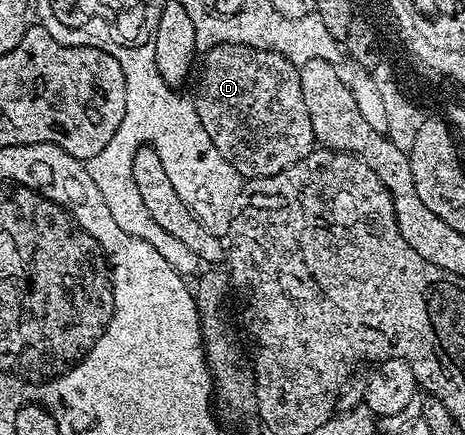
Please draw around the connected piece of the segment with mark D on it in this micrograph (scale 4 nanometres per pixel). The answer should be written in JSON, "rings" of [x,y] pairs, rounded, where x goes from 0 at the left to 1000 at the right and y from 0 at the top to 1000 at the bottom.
{"rings":[[[467,97],[452,103],[439,117],[439,124],[441,136],[434,143],[430,136],[428,143],[432,182],[424,189],[424,216],[419,214],[424,264],[437,285],[437,294],[445,294],[445,313],[454,313],[454,331],[462,340],[471,340],[471,359],[480,359],[480,368],[488,368],[488,377],[497,377],[497,386],[505,386],[505,395],[516,400],[520,411],[533,414],[540,409],[563,409],[566,405],[591,405],[591,395],[609,395],[609,386],[626,386],[626,377],[652,368],[677,343],[677,320],[673,315],[673,297],[669,294],[669,257],[660,257],[660,230],[652,230],[647,163],[639,147],[596,117],[559,115],[557,110],[525,106],[523,101]]]}

